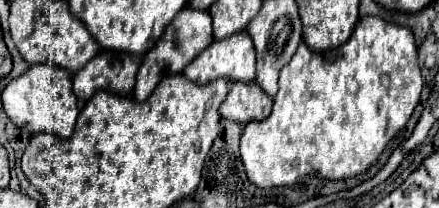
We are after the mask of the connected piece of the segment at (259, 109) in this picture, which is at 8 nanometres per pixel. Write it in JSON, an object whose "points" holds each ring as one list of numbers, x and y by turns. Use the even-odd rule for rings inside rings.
{"points":[[231,83,227,99,221,105,221,117,235,123,265,119,271,113,273,99,255,83]]}

